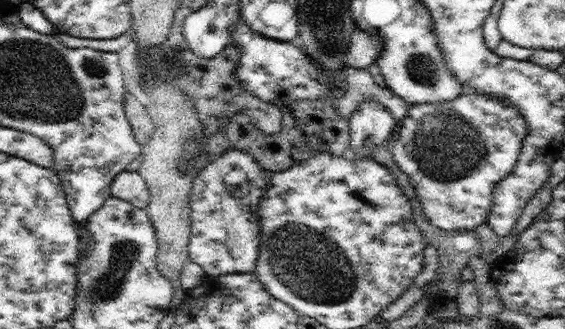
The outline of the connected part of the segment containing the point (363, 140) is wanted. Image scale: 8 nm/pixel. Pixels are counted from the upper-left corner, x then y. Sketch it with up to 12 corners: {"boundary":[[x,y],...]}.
{"boundary":[[376,99],[349,116],[357,156],[388,145],[398,123]]}

